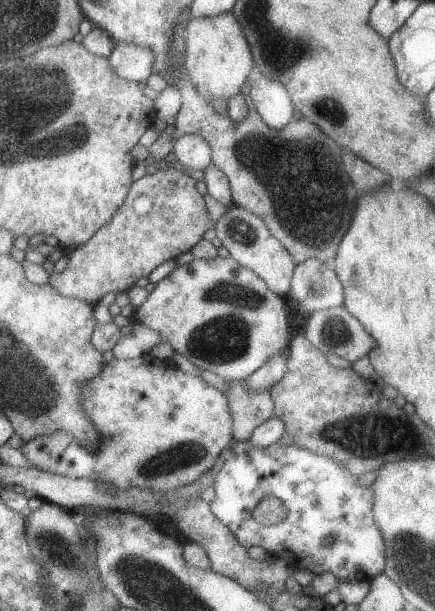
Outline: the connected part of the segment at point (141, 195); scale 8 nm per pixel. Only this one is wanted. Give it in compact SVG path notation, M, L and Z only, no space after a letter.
M175 165L168 169L160 169L158 172L146 174L137 180L132 187L130 197L115 217L99 230L98 234L85 245L71 252L71 261L68 271L52 274L52 284L57 291L70 298L87 300L92 304L101 303L105 295L111 291L117 293L129 292L137 285L137 281L147 277L168 259L176 260L186 251L193 251L194 247L202 242L205 233L213 228L213 219L207 207L205 195L197 187L197 179Z

